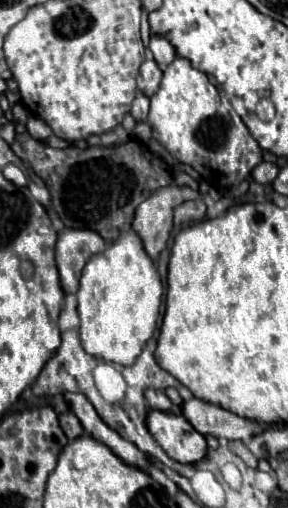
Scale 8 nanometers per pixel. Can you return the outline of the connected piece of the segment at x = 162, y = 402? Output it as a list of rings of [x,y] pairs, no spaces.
[[[148,389],[144,395],[146,395],[146,401],[150,403],[152,409],[158,409],[158,411],[172,411],[174,409],[172,401],[160,389]]]

